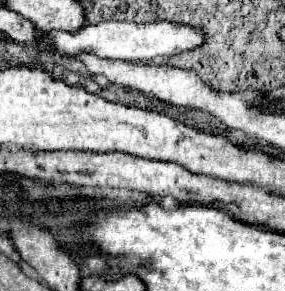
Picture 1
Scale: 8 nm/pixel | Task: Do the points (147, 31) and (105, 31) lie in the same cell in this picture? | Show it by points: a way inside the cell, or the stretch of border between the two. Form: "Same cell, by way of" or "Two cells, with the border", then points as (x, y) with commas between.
Same cell, by way of (127, 29)

